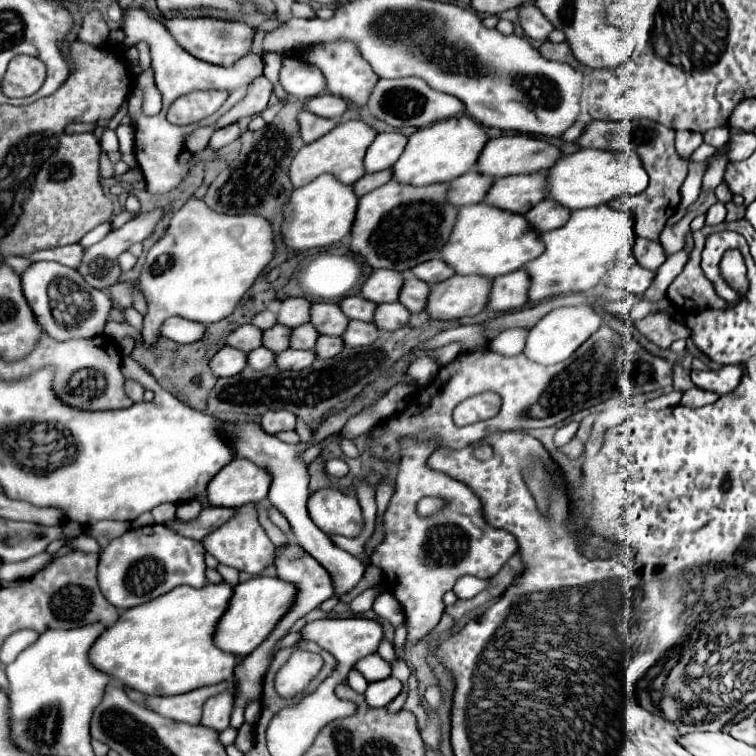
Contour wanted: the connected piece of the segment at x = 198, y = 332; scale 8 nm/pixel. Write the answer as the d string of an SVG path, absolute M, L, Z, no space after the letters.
M169 317L161 325L161 337L171 339L175 343L193 343L203 337L205 325L197 325L195 321L185 321L181 317Z

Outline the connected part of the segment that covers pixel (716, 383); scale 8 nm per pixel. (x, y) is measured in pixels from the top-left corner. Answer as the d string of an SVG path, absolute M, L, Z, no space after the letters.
M727 365L727 367L721 367L718 372L714 370L692 370L690 375L696 387L725 395L737 387L741 373L743 373L741 365Z

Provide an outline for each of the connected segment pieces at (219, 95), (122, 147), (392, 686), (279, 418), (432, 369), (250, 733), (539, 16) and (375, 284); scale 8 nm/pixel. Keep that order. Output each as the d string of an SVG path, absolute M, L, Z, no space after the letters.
M193 91L175 99L175 103L167 111L167 119L177 125L197 123L207 115L215 113L225 99L227 91Z
M123 125L123 127L117 127L117 137L119 137L119 151L121 153L129 153L133 151L133 131L129 125Z
M387 677L375 683L369 683L367 691L365 691L365 699L371 707L383 707L387 703L391 703L403 689L403 683L395 677Z
M269 411L263 415L263 429L271 435L275 435L279 431L295 431L295 423L297 423L297 419L293 417L293 413Z
M421 359L421 361L415 361L409 369L407 369L407 377L417 383L417 385L427 385L433 377L437 375L437 365L429 359Z
M244 723L238 729L234 744L244 754L250 751L254 745L254 726Z
M525 3L519 9L519 25L527 37L537 41L547 41L547 35L553 31L553 25L543 17L543 13L533 5Z
M377 269L369 275L369 279L361 287L361 297L367 301L373 301L377 305L397 301L397 293L401 289L401 273Z

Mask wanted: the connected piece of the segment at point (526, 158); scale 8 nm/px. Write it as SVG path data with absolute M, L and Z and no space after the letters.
M503 135L503 137L491 139L485 143L485 147L477 159L477 173L489 175L493 179L507 177L507 175L539 173L539 171L547 171L557 159L559 159L559 151L541 139L525 137L525 135Z

